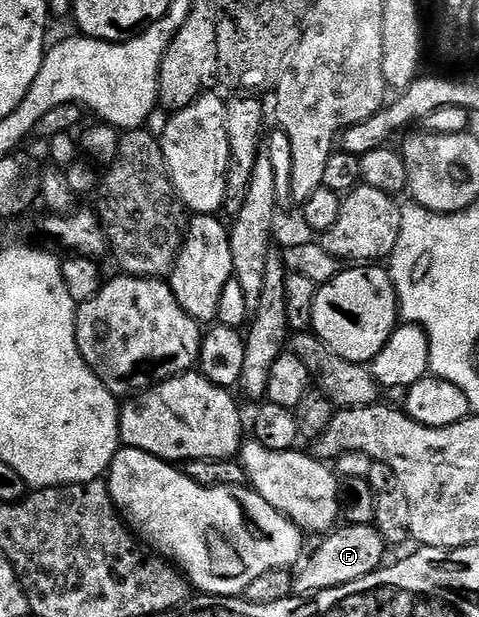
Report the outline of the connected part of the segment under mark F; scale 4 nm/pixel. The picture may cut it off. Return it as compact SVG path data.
M343 524L335 528L329 535L323 536L318 550L305 558L304 564L293 574L293 592L298 595L313 595L323 589L335 589L344 583L356 583L356 579L364 579L364 575L372 575L377 569L383 568L387 560L388 544L380 531L373 524Z

